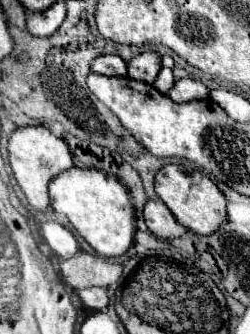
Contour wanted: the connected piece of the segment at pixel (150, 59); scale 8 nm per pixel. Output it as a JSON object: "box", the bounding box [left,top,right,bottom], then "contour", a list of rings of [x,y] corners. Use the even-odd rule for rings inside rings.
{"box":[127,52,161,84],"contour":[[[143,52],[127,64],[127,76],[133,80],[141,80],[145,84],[153,84],[159,70],[161,70],[161,60],[153,52]]]}

